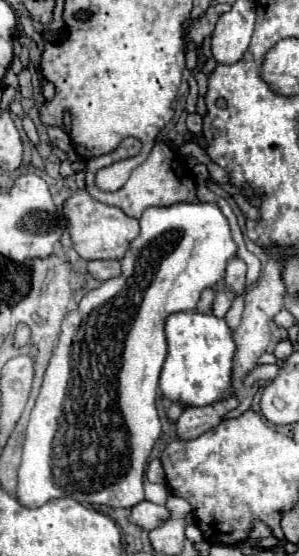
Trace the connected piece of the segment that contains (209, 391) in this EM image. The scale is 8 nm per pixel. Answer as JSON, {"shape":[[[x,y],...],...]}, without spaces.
{"shape":[[[197,310],[175,312],[165,322],[165,338],[167,338],[167,358],[159,376],[159,388],[167,400],[179,402],[183,408],[189,408],[189,406],[209,406],[231,396],[235,340],[225,318],[217,318],[215,314],[201,314]]]}

